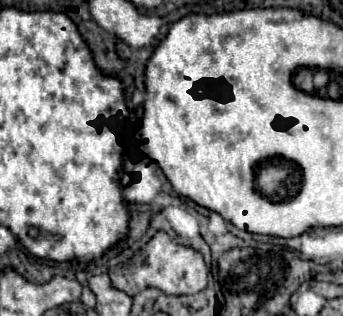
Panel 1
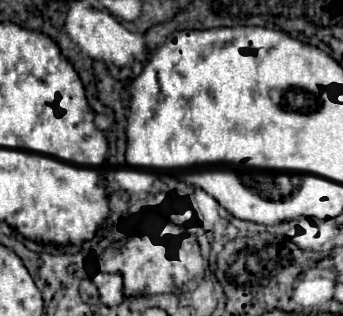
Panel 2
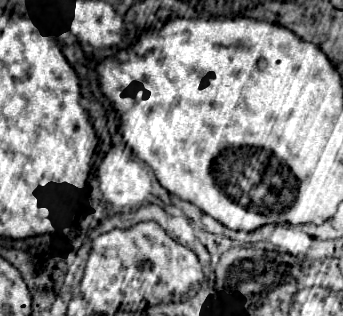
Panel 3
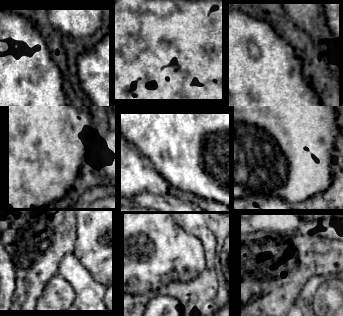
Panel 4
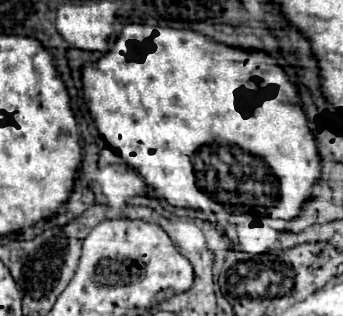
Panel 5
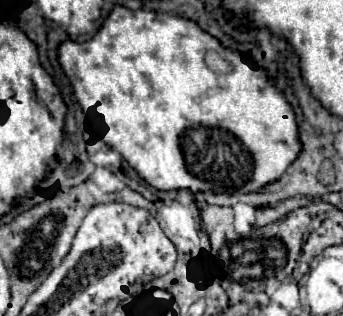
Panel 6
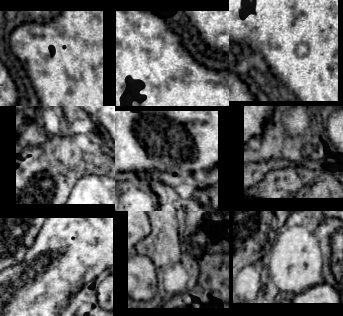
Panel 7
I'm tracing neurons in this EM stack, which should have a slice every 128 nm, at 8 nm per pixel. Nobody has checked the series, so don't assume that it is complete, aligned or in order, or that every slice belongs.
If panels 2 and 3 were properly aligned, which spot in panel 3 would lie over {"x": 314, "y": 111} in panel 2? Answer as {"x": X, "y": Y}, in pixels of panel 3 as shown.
{"x": 316, "y": 94}

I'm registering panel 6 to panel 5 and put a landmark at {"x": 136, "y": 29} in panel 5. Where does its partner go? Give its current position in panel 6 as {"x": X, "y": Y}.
{"x": 128, "y": 16}

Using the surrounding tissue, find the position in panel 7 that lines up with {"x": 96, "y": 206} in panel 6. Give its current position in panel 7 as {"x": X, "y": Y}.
{"x": 82, "y": 178}

